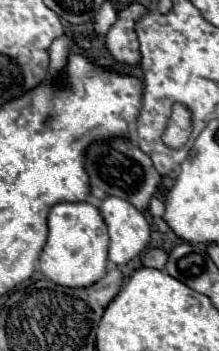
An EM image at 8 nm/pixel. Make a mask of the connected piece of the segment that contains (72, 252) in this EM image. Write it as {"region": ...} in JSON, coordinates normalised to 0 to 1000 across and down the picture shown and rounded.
{"region":[[[402,575],[256,581],[219,610],[219,684],[183,724],[183,775],[301,821],[393,821],[484,781],[493,667],[447,593]]]}

